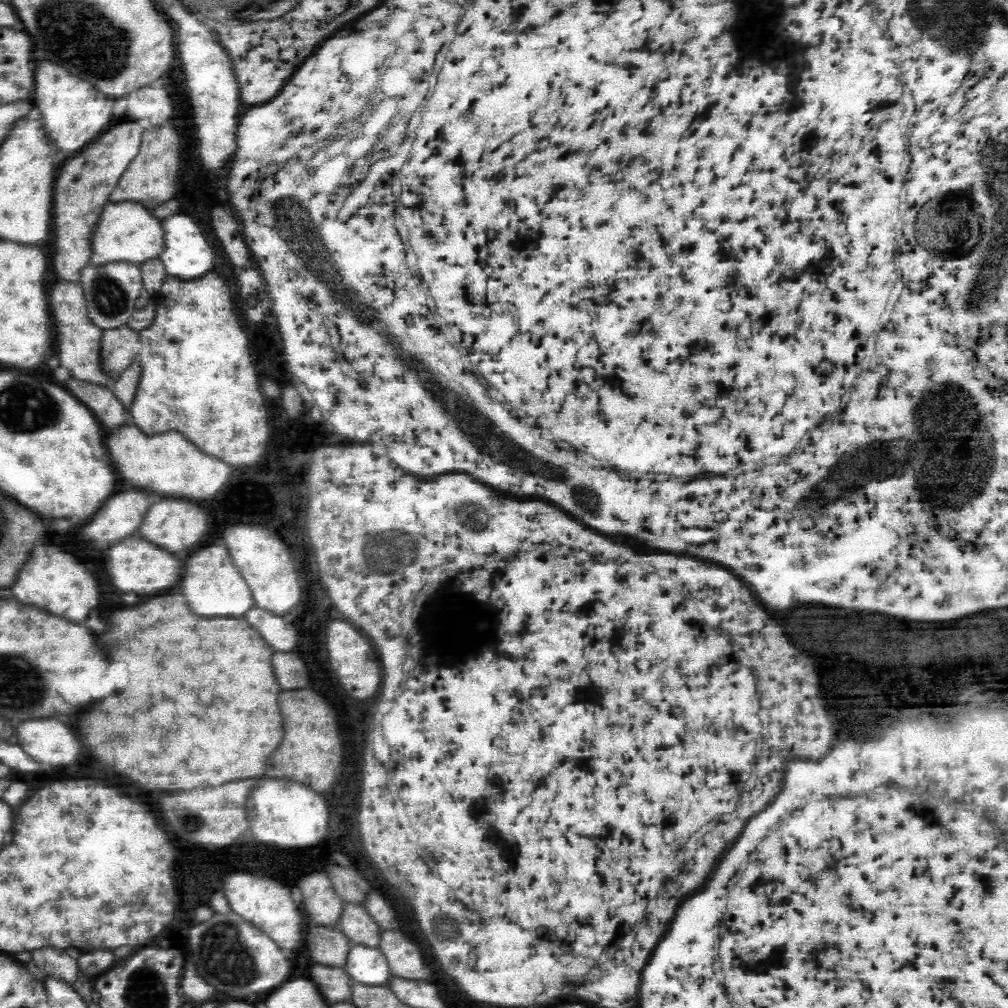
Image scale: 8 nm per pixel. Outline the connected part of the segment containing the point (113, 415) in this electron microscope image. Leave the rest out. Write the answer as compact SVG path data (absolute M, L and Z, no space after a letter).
M69 379L68 382L60 382L61 386L69 388L82 404L85 404L93 414L102 420L102 424L110 430L118 430L124 424L124 410L120 400L108 386L95 385L86 381Z

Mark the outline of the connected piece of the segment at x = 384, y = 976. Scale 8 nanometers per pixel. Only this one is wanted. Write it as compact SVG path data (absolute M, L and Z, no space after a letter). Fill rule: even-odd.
M350 942L343 969L352 982L370 987L386 986L390 980L389 963L379 947L368 948Z

